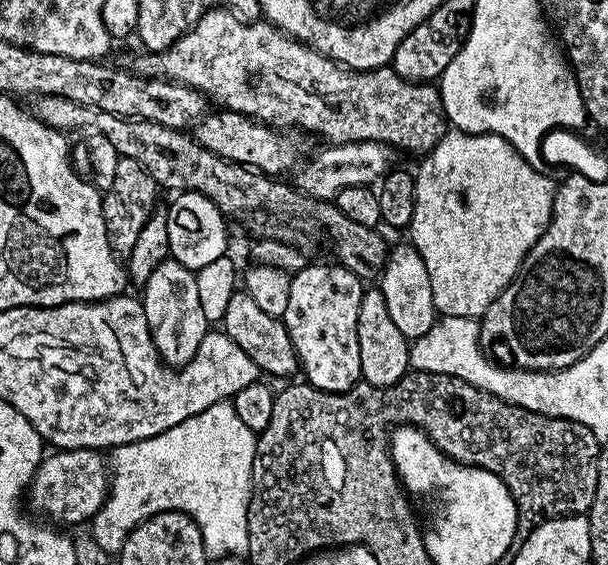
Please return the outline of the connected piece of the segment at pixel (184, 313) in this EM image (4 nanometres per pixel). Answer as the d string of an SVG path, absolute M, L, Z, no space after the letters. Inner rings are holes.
M172 258L160 262L160 266L152 270L152 278L148 278L148 282L141 289L140 299L144 306L144 314L148 318L152 342L163 364L171 368L182 368L188 362L192 362L196 350L200 350L200 342L204 342L208 331L203 307L200 306L195 273Z

